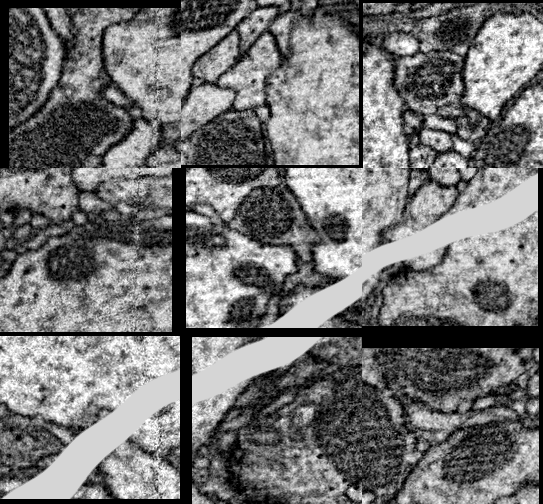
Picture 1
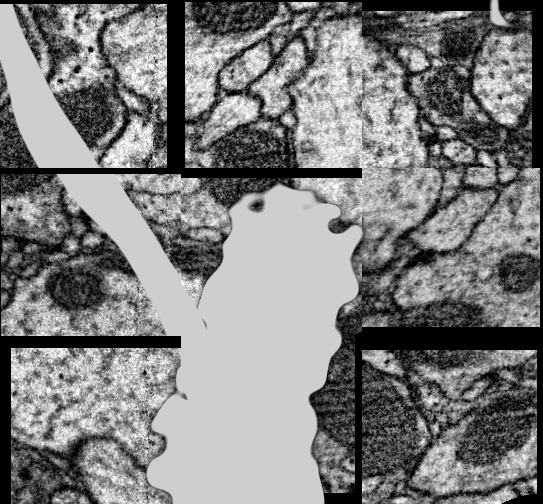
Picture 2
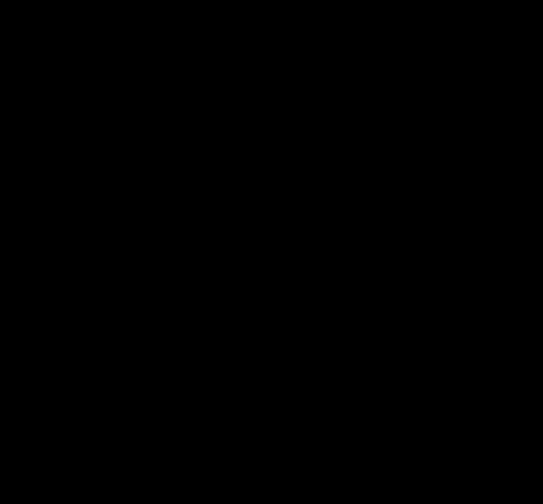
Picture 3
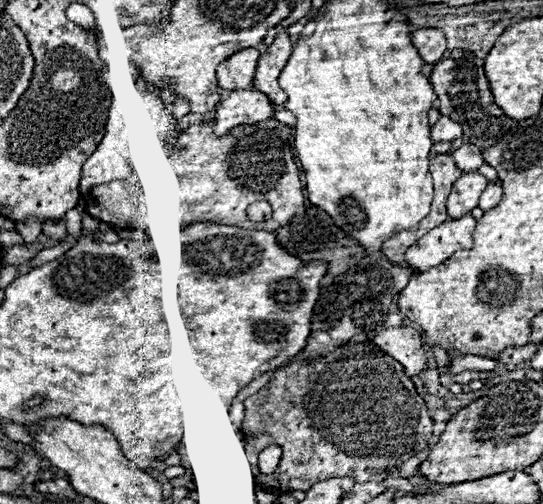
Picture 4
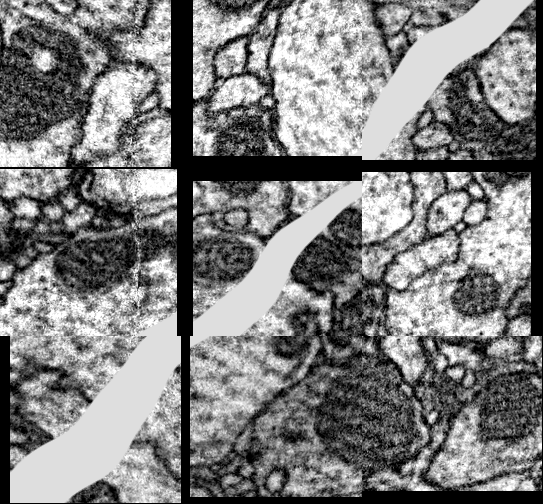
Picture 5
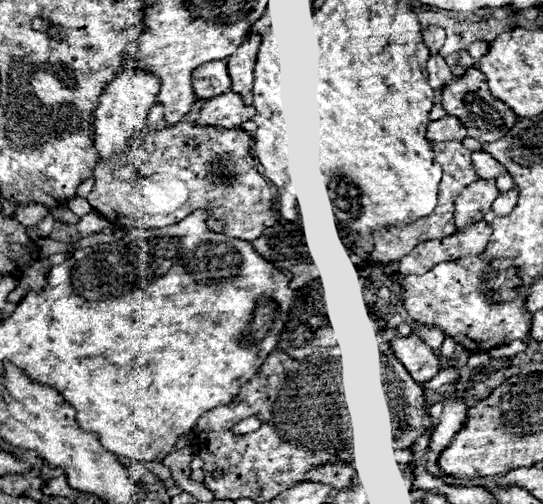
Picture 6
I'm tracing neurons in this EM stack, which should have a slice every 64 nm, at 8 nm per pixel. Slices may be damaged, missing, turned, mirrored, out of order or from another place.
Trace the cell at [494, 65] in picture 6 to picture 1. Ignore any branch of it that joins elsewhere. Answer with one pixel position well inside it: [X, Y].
[508, 52]

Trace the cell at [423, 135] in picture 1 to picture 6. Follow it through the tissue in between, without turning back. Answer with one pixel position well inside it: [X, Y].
[488, 167]

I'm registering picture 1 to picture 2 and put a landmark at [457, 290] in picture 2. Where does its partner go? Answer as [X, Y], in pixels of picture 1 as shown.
[437, 309]

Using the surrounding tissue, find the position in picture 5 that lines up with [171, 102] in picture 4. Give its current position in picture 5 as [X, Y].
[138, 96]

